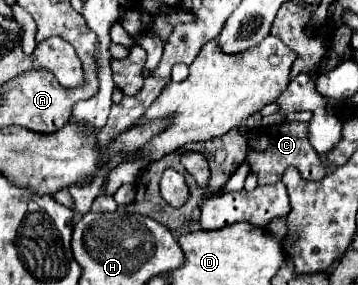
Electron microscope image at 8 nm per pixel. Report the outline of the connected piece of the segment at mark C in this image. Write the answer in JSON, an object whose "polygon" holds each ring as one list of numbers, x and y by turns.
{"polygon":[[285,121,283,125,271,127,269,131,263,133,263,137,253,141,253,145,249,147,247,161,251,163,251,171,257,173,258,184,260,185,263,185,263,183,270,185,281,181,287,167,299,169,301,177,307,179,307,181,319,181,325,175,325,165,323,165,321,157,317,155,317,151,307,141,307,123]]}

